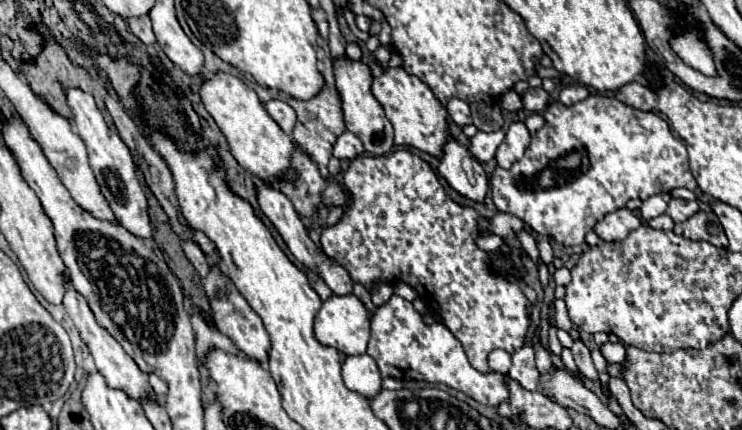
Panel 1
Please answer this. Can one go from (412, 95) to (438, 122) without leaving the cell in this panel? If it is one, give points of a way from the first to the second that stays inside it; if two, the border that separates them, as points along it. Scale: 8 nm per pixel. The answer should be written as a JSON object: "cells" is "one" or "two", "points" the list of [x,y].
{"cells":"one","points":[[426,106]]}

